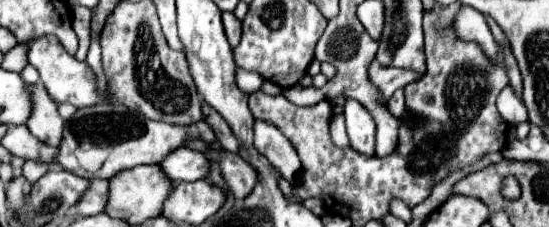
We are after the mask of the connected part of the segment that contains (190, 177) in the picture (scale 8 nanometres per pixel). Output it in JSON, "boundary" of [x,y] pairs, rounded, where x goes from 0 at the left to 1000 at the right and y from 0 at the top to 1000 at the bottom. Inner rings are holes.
{"boundary":[[[322,656],[322,674],[308,674],[308,692],[301,692],[301,709],[293,709],[293,744],[301,744],[301,762],[319,797],[366,797],[377,789],[381,753],[384,753],[384,718],[381,700],[352,656]]]}

